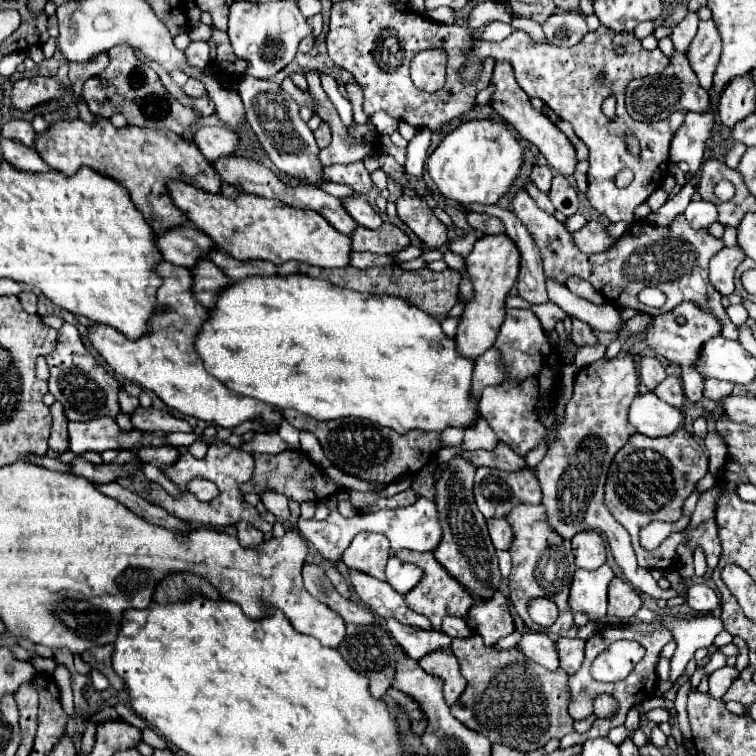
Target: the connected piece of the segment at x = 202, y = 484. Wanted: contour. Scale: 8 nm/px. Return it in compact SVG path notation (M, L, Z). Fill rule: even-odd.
M192 480L190 482L190 492L196 498L204 500L204 502L208 502L208 500L212 500L212 498L218 496L218 488L212 482L208 482L208 480Z

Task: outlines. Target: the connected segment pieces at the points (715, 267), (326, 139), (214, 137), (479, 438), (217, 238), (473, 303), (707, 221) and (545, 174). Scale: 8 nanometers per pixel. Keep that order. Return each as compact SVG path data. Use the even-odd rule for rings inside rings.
M736 244L730 248L722 248L710 260L710 282L716 286L716 290L722 296L728 296L734 292L734 272L744 258L746 258L744 250Z
M322 122L318 126L318 130L314 130L314 138L318 142L318 148L324 148L326 144L330 144L330 138L332 138L332 130L330 126L326 126L326 122Z
M200 126L194 132L192 142L200 148L200 152L210 162L214 162L220 156L234 154L236 144L238 144L238 136L234 132L230 132L228 128L220 128L220 126Z
M476 418L474 426L466 430L462 450L478 450L478 448L488 450L488 448L494 448L496 442L498 438L492 434L492 428L482 418Z
M180 180L168 182L168 194L174 206L178 206L190 222L212 238L216 248L238 260L262 258L274 264L298 260L320 268L346 266L350 260L350 238L334 230L322 214L314 210L294 210L274 198L262 198L246 192L238 194L238 198L226 198L220 192L210 194Z
M506 234L484 236L474 244L472 252L464 258L464 264L466 264L466 272L470 276L472 288L474 288L474 296L470 300L462 300L464 312L460 316L454 342L458 346L458 352L464 354L464 358L476 360L496 340L498 328L500 328L502 318L506 314L504 300L518 276L520 254L518 254L518 248L514 246L514 242Z
M706 200L690 202L686 212L684 212L686 220L694 228L708 228L712 222L716 222L716 218L718 218L716 214L718 214L718 210L710 202L706 202Z
M534 166L530 176L532 176L534 184L536 184L542 192L548 192L548 190L550 190L550 182L552 182L552 178L554 178L550 166Z

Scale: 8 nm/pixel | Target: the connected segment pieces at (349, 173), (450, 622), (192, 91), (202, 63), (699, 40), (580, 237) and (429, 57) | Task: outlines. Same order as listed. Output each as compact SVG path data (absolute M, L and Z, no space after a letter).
M354 162L354 164L332 164L324 168L324 176L330 182L340 182L352 186L358 194L368 194L374 184L370 178L370 172L364 168L364 162Z
M450 616L450 618L444 618L444 622L442 622L442 632L446 632L448 636L452 636L452 638L466 638L466 636L470 636L472 632L470 632L470 628L466 626L466 622L464 622L464 618L454 618L454 616Z
M194 78L188 80L188 84L184 86L184 92L186 92L190 98L204 98L204 96L208 96L204 84L202 84L200 80L194 80Z
M190 42L190 46L186 48L186 56L188 56L188 62L192 66L200 66L200 68L206 68L208 62L210 62L210 46L206 42Z
M712 20L700 22L698 34L692 40L690 50L688 50L688 60L690 60L692 70L698 76L700 86L704 88L712 86L712 76L720 58L720 50L722 46L720 46L720 34L718 34L716 24Z
M588 222L584 228L572 234L572 240L578 246L578 250L586 254L604 252L614 244L614 238L606 234L606 226L600 222Z
M424 50L418 54L418 58L412 60L410 72L412 82L426 92L436 92L444 86L444 62L446 54L440 50Z

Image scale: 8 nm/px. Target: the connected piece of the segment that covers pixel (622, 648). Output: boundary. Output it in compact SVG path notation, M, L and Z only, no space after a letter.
M618 640L592 662L592 674L600 682L624 680L632 672L632 668L642 660L642 656L644 650L638 642Z

